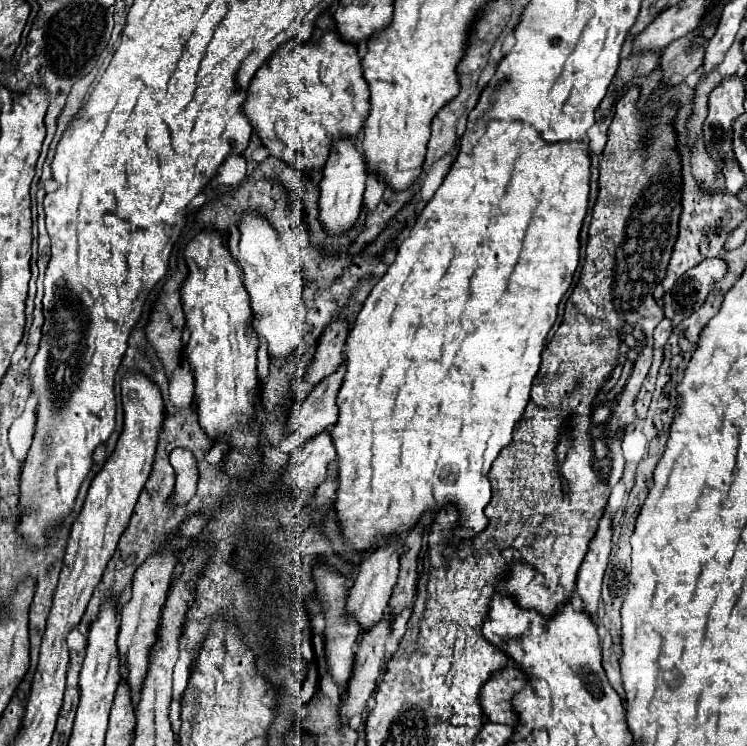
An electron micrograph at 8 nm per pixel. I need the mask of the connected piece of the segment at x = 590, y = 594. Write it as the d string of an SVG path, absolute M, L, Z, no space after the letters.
M605 507L597 533L591 539L589 551L581 563L575 587L575 593L583 599L583 609L593 617L593 621L597 621L597 603L601 599L601 581L611 553L611 535L613 531L611 531L609 507Z

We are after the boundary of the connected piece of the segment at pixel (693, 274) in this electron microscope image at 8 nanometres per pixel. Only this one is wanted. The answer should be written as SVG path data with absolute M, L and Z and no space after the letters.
M715 257L701 261L695 269L689 269L683 277L679 277L679 281L671 291L665 293L663 299L665 317L671 319L673 327L677 327L705 303L713 285L723 279L723 273L727 273L727 265Z

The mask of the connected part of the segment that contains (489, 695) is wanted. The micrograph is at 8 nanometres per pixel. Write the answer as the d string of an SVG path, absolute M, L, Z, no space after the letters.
M505 667L491 675L491 679L483 685L479 693L479 705L483 713L493 723L517 725L517 715L511 707L511 697L525 685L523 671L519 667Z

